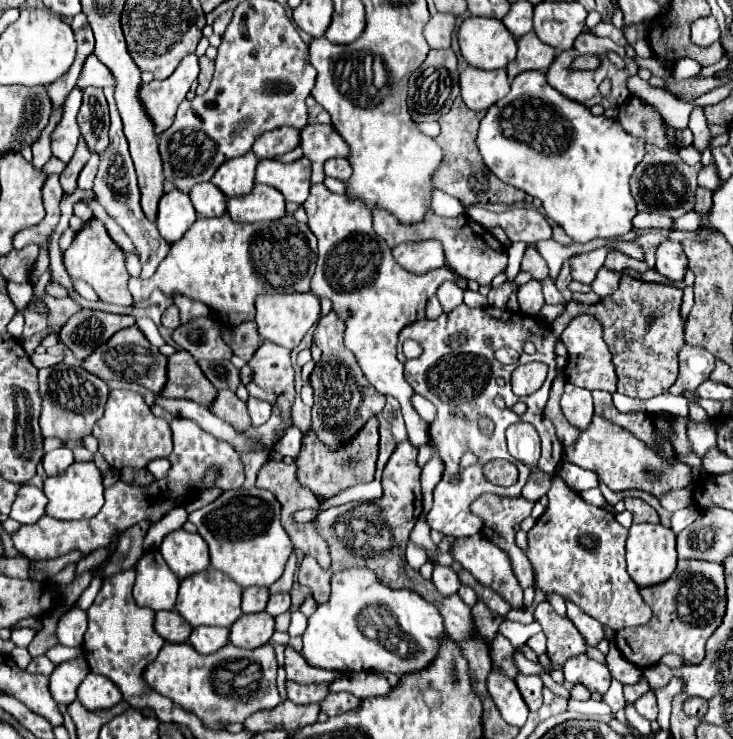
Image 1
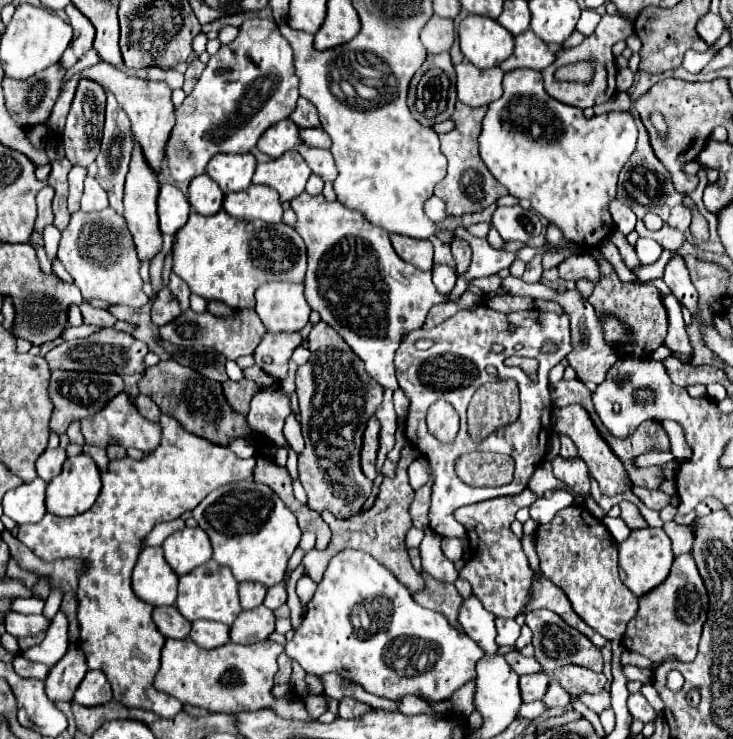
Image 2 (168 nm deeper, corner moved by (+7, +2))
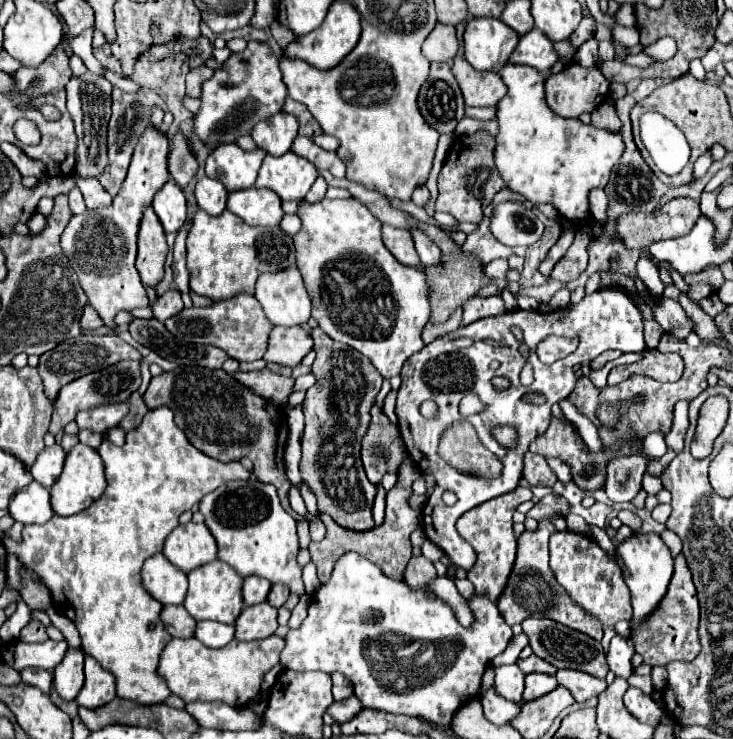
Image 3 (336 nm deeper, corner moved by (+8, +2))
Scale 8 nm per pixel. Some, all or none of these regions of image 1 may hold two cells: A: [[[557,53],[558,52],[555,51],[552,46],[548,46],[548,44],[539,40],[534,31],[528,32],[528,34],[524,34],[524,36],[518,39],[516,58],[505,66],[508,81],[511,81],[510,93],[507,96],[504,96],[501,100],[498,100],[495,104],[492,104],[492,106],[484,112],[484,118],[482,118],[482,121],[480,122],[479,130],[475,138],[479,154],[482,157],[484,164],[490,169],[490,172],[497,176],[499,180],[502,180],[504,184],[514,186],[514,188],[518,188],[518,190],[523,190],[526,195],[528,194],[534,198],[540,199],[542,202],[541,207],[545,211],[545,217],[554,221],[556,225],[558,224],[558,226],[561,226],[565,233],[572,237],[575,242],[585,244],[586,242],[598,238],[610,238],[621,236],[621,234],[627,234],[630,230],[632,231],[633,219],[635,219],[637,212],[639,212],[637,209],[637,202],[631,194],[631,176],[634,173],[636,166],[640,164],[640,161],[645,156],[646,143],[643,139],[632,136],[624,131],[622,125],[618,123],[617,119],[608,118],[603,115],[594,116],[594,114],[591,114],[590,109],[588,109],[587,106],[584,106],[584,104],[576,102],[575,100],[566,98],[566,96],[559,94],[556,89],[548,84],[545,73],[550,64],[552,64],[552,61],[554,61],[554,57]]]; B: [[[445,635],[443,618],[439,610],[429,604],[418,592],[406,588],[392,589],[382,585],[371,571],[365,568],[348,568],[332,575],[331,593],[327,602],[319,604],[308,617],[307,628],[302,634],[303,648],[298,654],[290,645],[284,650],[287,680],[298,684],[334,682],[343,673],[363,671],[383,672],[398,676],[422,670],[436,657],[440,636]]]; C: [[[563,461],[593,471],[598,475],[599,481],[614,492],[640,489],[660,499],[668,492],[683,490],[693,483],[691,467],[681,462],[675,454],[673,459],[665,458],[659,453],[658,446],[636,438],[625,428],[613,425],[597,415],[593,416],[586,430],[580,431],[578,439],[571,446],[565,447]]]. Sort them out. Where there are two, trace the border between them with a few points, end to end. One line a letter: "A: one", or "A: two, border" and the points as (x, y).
A: two, border (544, 73), (536, 70), (521, 71), (511, 81)
B: two, border (302, 654), (313, 666), (341, 673)
C: one

